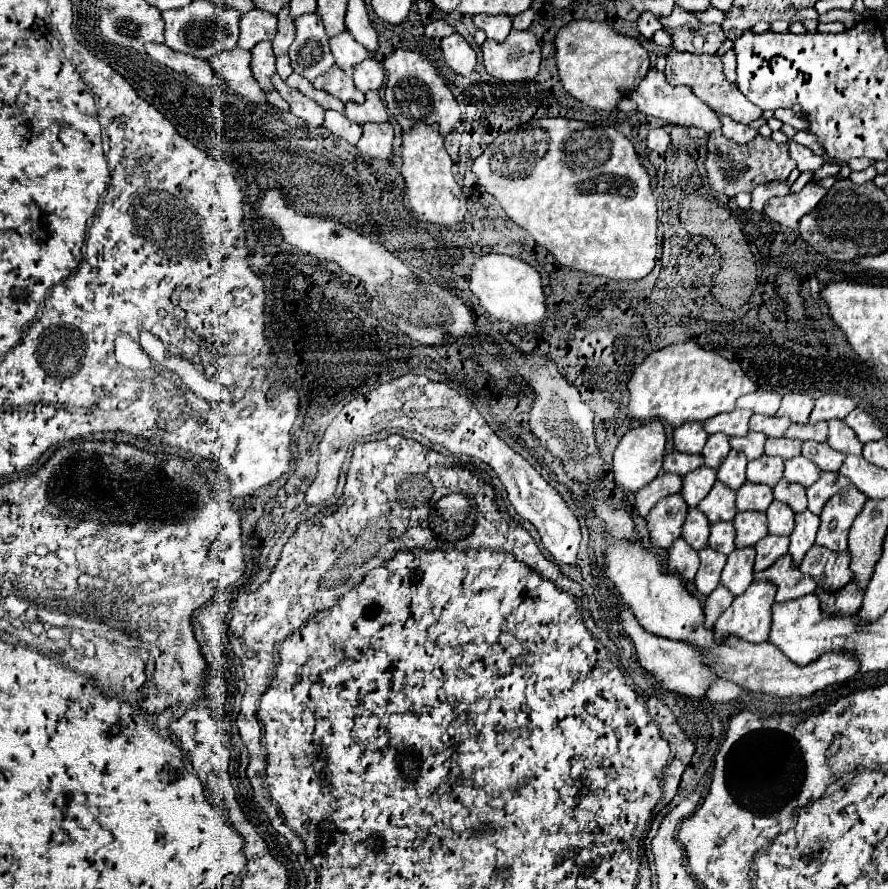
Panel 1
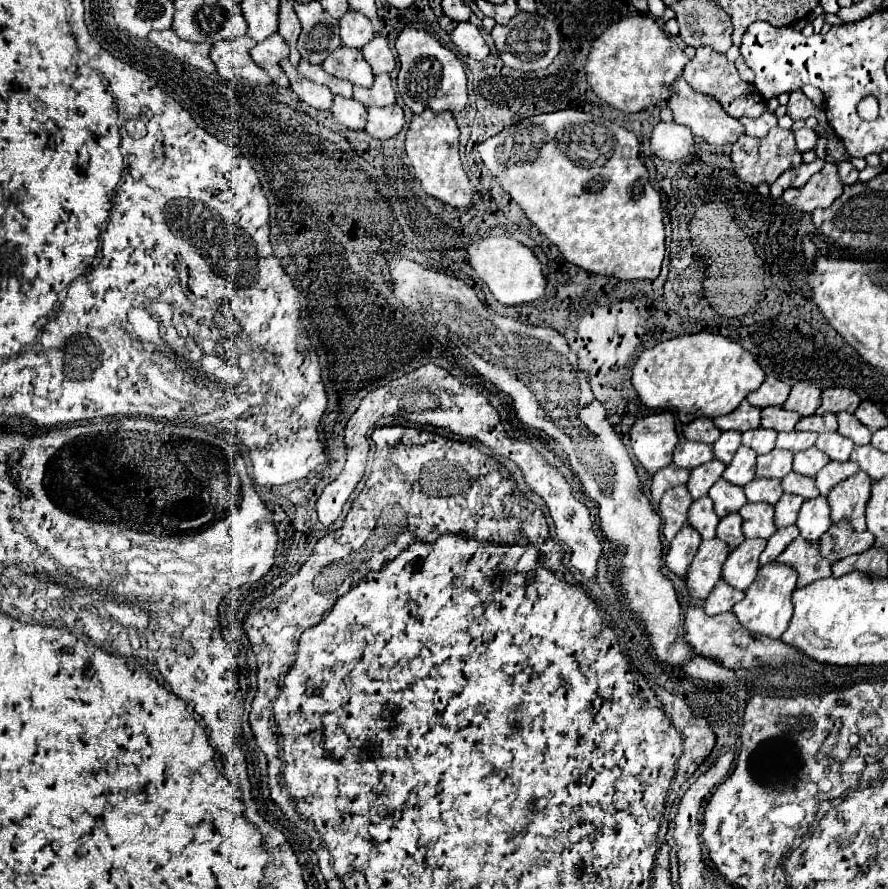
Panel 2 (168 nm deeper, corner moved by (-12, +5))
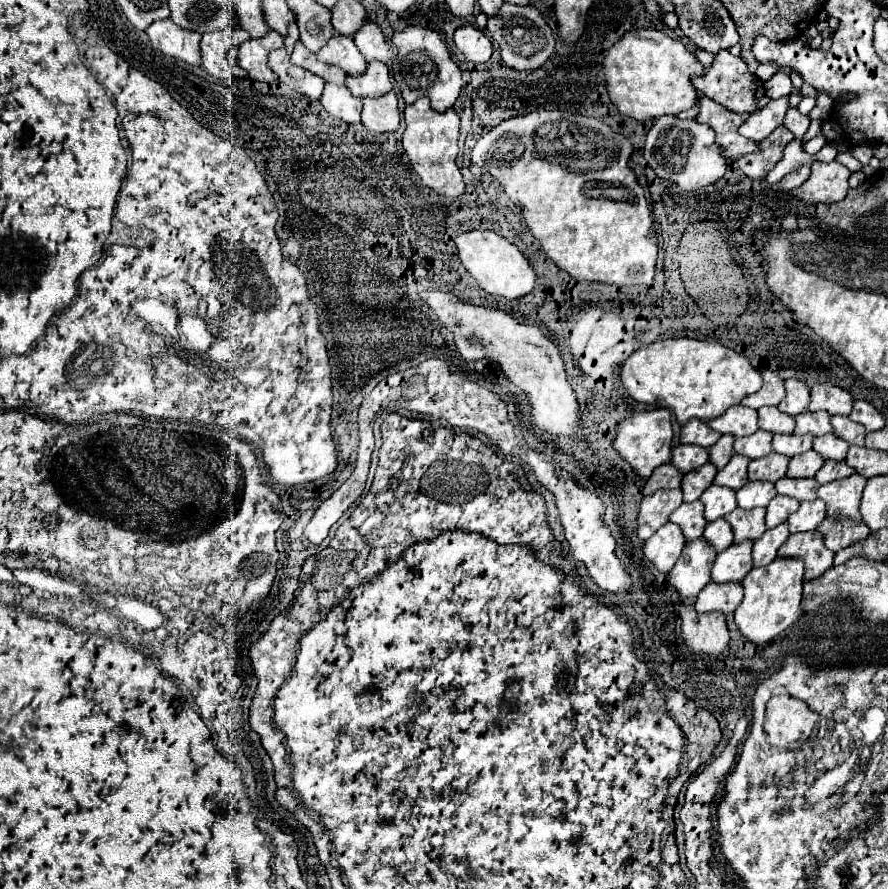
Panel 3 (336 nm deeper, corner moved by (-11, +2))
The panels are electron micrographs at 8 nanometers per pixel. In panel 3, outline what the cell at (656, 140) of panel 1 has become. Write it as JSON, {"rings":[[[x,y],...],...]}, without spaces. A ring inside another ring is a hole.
{"rings":[[[661,116],[655,120],[653,128],[647,134],[643,156],[659,178],[671,180],[685,192],[695,192],[699,188],[715,184],[727,172],[727,160],[721,154],[721,146],[715,144],[713,130],[705,124],[699,124],[697,120],[679,120],[677,116]],[[683,132],[689,132],[693,136],[691,148],[685,156],[681,156],[679,148],[675,146],[675,140],[679,140]]]}

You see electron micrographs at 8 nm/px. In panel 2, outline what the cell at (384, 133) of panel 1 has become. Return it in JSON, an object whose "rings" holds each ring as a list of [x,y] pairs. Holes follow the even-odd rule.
{"rings":[[[400,105],[368,109],[366,131],[374,139],[390,139],[390,137],[398,135],[402,127],[404,127],[404,111]]]}

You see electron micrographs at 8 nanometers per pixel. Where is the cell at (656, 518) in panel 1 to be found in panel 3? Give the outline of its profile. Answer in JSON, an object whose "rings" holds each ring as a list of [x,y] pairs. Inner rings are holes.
{"rings":[[[657,490],[653,496],[645,496],[639,506],[637,516],[637,536],[641,540],[649,538],[655,530],[659,530],[669,514],[683,502],[681,490]]]}

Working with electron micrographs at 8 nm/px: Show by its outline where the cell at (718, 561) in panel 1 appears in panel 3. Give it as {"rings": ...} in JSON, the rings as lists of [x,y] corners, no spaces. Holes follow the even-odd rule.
{"rings":[[[703,538],[689,540],[685,544],[681,558],[669,572],[669,582],[677,588],[683,600],[693,602],[697,594],[703,590],[703,586],[709,582],[715,556],[717,552]]]}

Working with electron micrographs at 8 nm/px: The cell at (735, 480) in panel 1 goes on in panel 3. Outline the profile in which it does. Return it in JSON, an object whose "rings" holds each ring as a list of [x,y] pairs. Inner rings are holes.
{"rings":[[[733,454],[731,460],[727,462],[727,466],[717,472],[715,484],[717,486],[727,486],[727,488],[739,490],[747,482],[747,464],[749,464],[749,458],[739,456],[739,454]]]}

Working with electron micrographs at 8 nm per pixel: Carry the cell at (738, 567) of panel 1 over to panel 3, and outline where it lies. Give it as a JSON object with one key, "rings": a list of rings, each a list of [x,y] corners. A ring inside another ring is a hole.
{"rings":[[[739,542],[719,552],[711,568],[711,580],[713,582],[741,582],[745,574],[753,568],[751,546],[753,542]]]}

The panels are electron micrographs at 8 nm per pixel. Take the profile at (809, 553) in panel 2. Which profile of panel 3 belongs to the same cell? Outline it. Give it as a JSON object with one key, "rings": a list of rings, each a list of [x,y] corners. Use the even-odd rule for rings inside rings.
{"rings":[[[817,530],[791,534],[791,538],[779,548],[781,558],[801,558],[805,562],[805,580],[821,576],[833,566],[833,552],[823,544]]]}

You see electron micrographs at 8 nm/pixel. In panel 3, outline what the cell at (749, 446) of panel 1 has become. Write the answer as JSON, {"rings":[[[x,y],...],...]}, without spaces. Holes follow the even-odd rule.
{"rings":[[[757,430],[751,436],[737,438],[733,444],[733,450],[747,458],[761,458],[771,452],[771,438],[773,438],[773,434],[769,434],[765,430]]]}

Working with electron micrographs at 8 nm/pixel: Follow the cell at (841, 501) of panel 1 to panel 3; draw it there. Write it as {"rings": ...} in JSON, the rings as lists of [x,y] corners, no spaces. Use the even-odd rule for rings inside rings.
{"rings":[[[853,474],[849,478],[841,478],[837,482],[821,486],[817,496],[827,504],[827,516],[849,516],[853,520],[861,520],[859,504],[865,484],[865,476]]]}

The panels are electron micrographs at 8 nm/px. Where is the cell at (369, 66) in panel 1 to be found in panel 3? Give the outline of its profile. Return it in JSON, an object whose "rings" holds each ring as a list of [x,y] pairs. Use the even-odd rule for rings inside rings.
{"rings":[[[367,20],[361,30],[357,30],[357,34],[353,36],[357,48],[361,50],[363,58],[367,62],[371,60],[379,60],[379,62],[389,62],[393,58],[393,50],[387,46],[383,32],[379,30],[379,26],[371,20]]]}

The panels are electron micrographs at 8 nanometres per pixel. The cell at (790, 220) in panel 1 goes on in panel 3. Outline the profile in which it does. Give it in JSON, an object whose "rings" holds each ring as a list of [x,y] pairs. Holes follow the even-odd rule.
{"rings":[[[815,160],[811,164],[809,180],[805,180],[799,188],[795,188],[795,196],[811,204],[839,202],[847,196],[849,176],[851,172],[835,160],[829,164]]]}

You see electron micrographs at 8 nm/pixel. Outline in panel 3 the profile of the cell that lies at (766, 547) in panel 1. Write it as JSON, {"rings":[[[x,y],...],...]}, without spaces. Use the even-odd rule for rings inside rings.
{"rings":[[[779,524],[771,530],[765,530],[765,534],[753,542],[753,566],[765,566],[777,558],[777,550],[781,544],[789,538],[787,524]]]}

